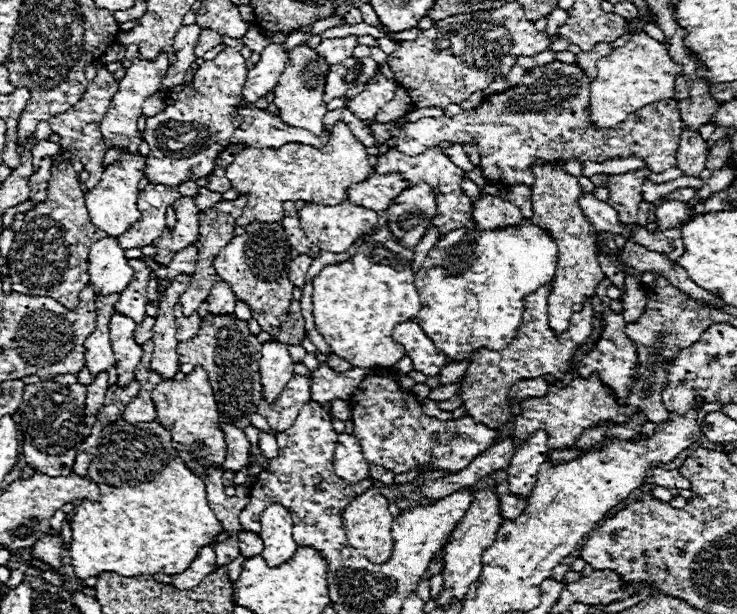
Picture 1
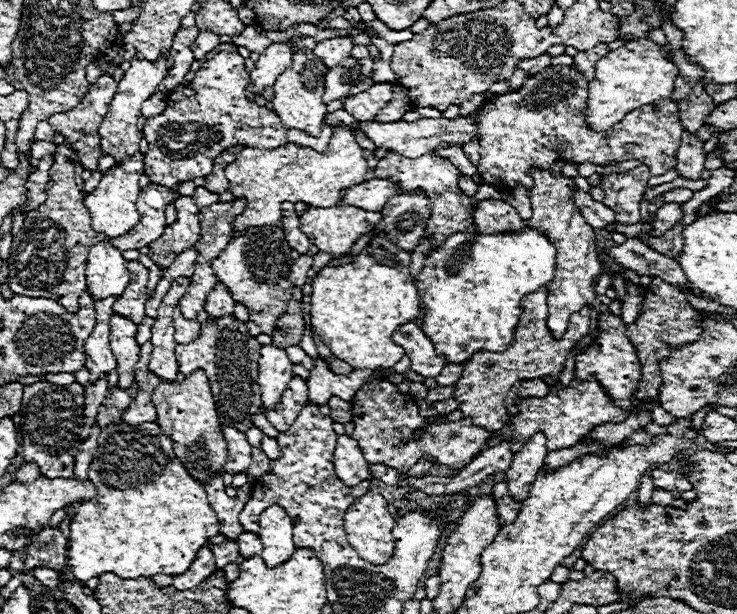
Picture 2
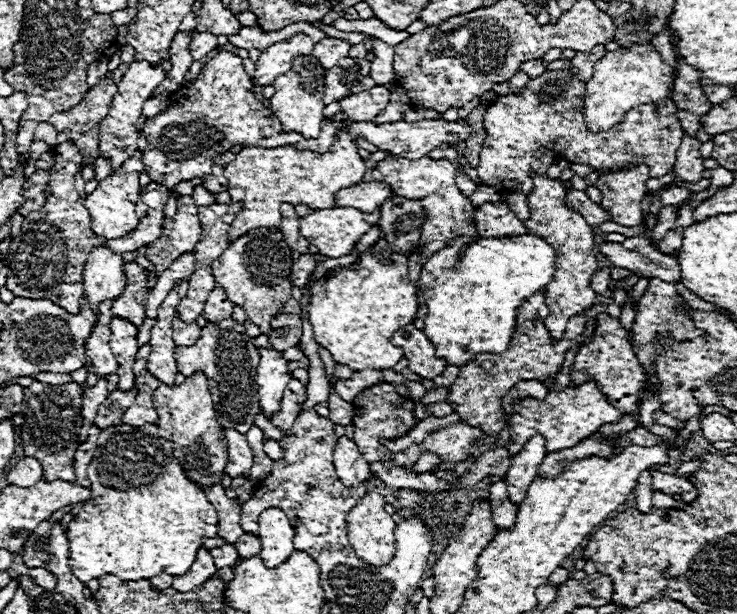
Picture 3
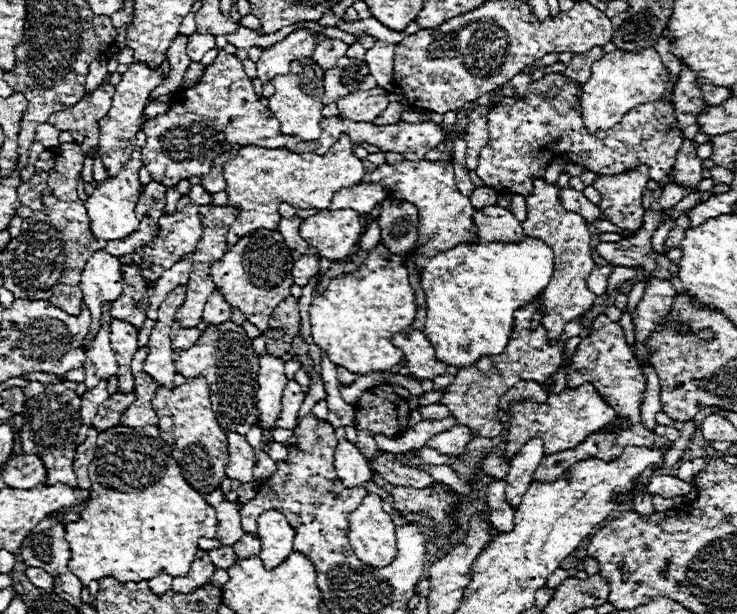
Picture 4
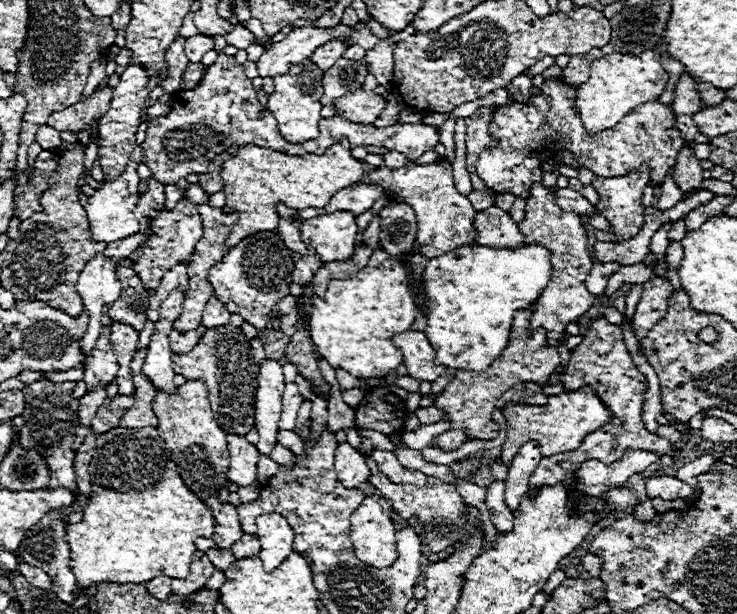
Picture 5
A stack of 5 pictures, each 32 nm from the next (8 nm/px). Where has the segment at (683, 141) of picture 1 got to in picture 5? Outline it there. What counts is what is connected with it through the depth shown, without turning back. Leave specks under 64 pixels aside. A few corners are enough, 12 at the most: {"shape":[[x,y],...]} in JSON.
{"shape":[[688,144],[672,178],[690,196],[702,188],[702,168]]}

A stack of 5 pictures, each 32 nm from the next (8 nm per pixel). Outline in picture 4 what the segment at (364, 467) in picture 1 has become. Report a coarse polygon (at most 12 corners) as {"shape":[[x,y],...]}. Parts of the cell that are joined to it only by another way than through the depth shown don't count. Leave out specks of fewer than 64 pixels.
{"shape":[[348,440],[334,454],[336,474],[346,488],[372,478],[368,460]]}

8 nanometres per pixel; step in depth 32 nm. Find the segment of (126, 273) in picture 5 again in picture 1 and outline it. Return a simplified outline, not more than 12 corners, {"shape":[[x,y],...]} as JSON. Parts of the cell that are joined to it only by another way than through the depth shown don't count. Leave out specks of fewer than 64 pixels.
{"shape":[[128,260],[134,276],[114,304],[116,312],[142,322],[150,268]]}

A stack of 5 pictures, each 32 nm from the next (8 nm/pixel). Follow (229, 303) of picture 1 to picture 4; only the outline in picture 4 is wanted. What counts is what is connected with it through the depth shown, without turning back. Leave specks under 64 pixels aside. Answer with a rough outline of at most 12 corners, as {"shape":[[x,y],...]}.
{"shape":[[218,292],[210,294],[202,320],[216,326],[230,320],[232,310]]}

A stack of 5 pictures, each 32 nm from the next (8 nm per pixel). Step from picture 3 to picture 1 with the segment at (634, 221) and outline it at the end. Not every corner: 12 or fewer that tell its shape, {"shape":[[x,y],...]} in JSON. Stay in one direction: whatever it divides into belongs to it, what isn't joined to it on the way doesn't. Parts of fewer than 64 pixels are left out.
{"shape":[[650,170],[612,174],[604,188],[622,224],[638,222]]}

